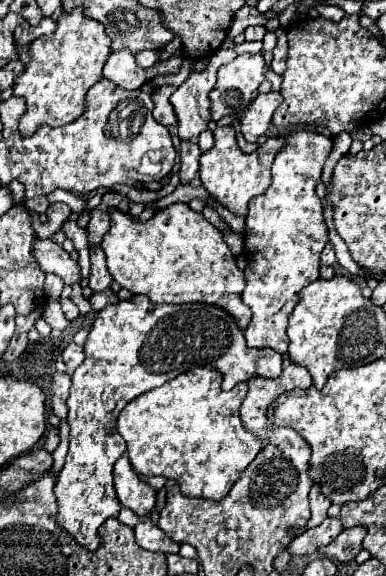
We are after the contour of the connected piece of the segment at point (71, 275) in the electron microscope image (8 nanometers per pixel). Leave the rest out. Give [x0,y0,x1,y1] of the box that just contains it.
[35,239,81,285]

